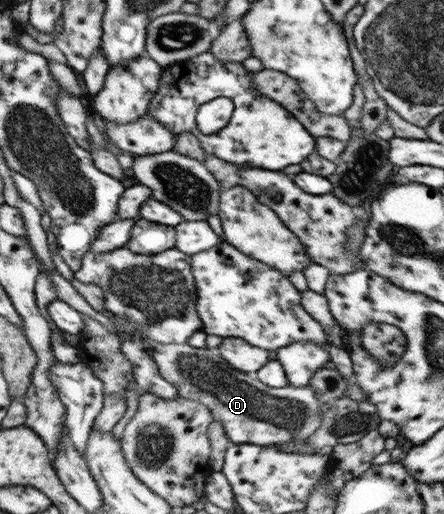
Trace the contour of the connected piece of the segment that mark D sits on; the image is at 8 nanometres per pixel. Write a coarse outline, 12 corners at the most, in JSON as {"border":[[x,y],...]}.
{"border":[[189,343],[148,347],[234,444],[300,446],[314,387],[270,387]]}

